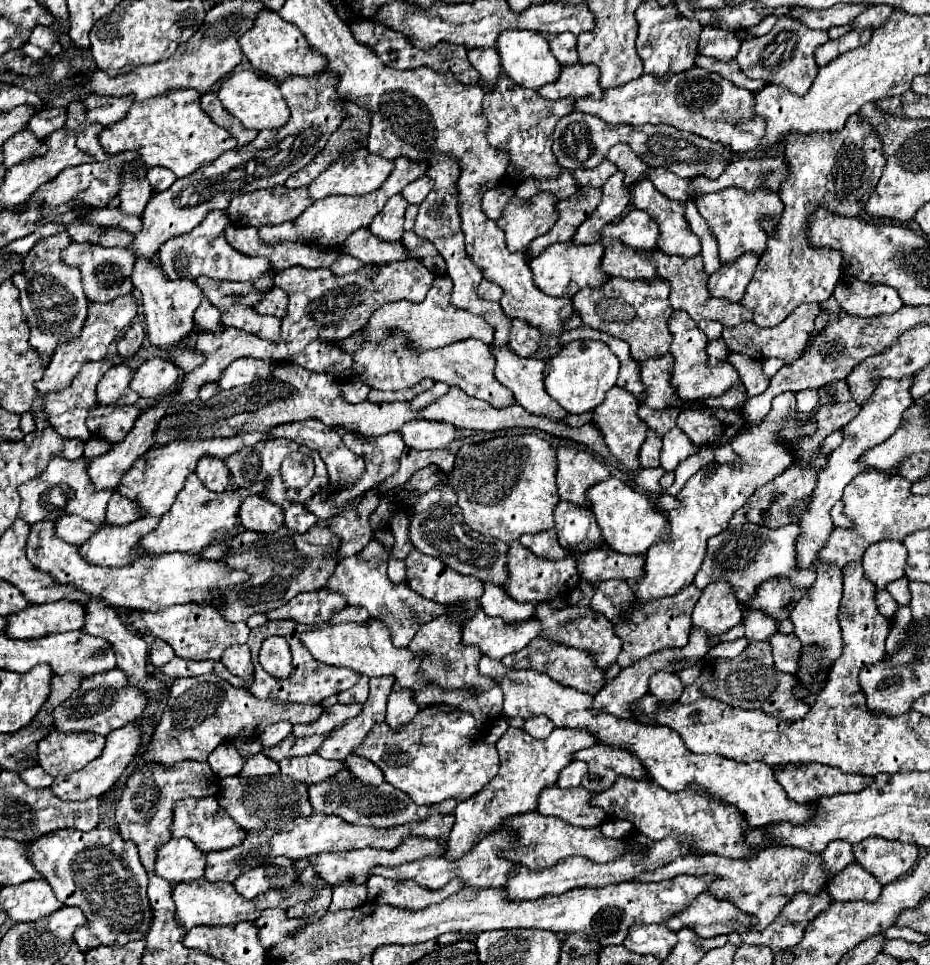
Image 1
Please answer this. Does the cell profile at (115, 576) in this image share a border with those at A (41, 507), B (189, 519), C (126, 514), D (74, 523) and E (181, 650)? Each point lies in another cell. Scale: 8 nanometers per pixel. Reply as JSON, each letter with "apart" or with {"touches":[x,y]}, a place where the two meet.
{"A":{"touches":[41,520]},"B":{"touches":[168,553]},"C":"apart","D":{"touches":[61,539]},"E":{"touches":[170,605]}}

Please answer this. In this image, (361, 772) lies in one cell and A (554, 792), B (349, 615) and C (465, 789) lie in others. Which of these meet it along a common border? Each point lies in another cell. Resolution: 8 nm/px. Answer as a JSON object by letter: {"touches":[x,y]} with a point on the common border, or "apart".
{"A":"apart","B":"apart","C":{"touches":[371,762]}}

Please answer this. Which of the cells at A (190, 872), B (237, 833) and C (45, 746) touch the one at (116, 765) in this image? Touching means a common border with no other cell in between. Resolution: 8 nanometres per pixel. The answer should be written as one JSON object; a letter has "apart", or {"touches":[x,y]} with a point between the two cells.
{"A":"apart","B":"apart","C":{"touches":[87,764]}}

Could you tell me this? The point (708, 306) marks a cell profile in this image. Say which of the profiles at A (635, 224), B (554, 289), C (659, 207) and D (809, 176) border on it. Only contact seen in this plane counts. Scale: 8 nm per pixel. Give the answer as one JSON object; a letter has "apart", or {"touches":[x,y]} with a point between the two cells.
{"A":{"touches":[630,245]},"B":{"touches":[601,263]},"C":{"touches":[677,255]},"D":{"touches":[748,308]}}

